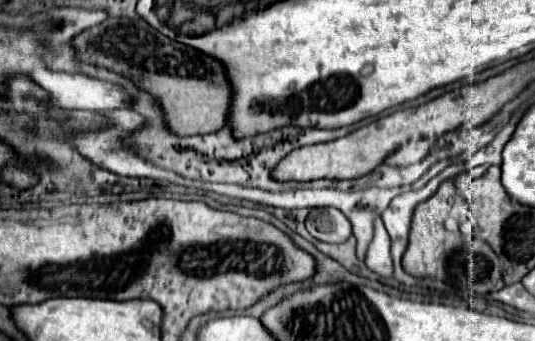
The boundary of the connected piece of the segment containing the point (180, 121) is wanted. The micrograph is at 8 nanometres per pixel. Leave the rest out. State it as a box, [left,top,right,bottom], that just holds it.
[71,18,231,136]

